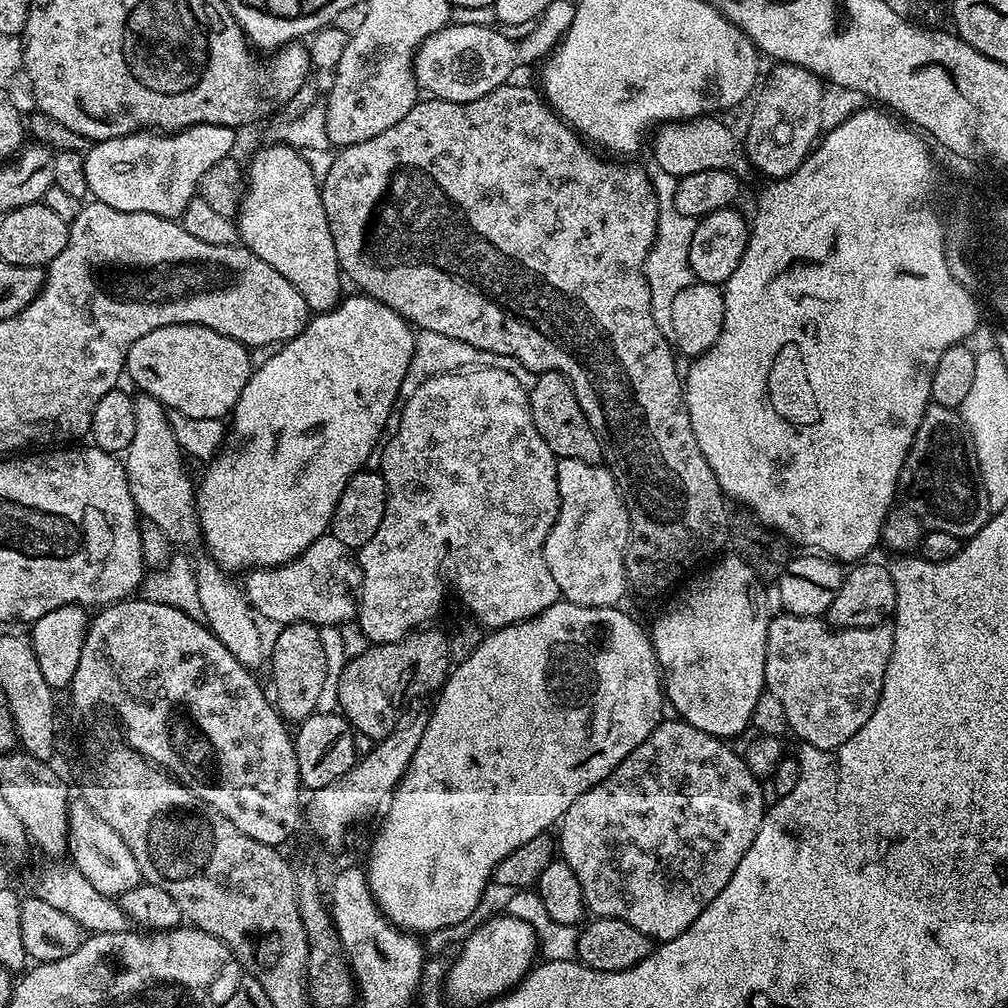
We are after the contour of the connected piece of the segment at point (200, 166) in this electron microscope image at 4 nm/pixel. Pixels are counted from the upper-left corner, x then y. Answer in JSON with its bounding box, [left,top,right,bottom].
[83,127,230,218]

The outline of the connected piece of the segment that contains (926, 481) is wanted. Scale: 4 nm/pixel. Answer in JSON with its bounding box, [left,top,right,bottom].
[902,403,990,538]

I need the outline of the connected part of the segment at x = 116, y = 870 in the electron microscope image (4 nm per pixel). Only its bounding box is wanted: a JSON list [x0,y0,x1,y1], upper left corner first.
[67,798,142,898]

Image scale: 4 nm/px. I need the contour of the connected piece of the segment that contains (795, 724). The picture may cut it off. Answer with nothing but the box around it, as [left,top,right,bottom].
[764,611,894,752]

